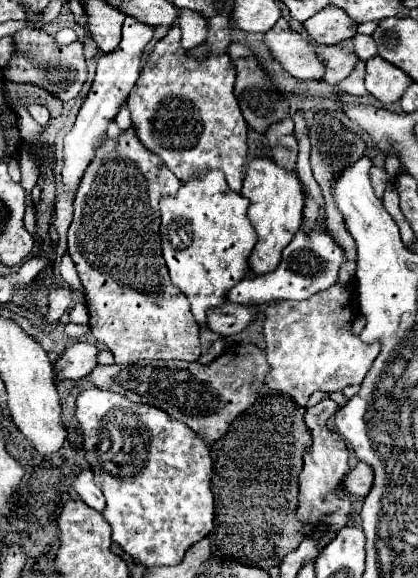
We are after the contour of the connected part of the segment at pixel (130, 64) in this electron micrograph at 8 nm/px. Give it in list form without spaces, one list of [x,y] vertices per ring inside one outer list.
[[[126,17],[124,29],[122,29],[122,41],[120,41],[118,49],[114,53],[98,57],[98,69],[96,69],[96,79],[92,83],[92,89],[90,89],[90,93],[88,93],[88,97],[86,97],[86,101],[78,113],[74,129],[64,139],[62,185],[68,191],[78,189],[78,183],[82,179],[82,171],[88,167],[90,159],[94,157],[94,151],[96,151],[98,143],[102,143],[102,137],[106,137],[108,123],[116,117],[120,105],[128,99],[128,93],[134,87],[134,83],[140,75],[140,69],[142,69],[142,65],[140,65],[142,53],[144,53],[144,49],[152,37],[154,37],[154,27],[140,23],[134,17]]]

